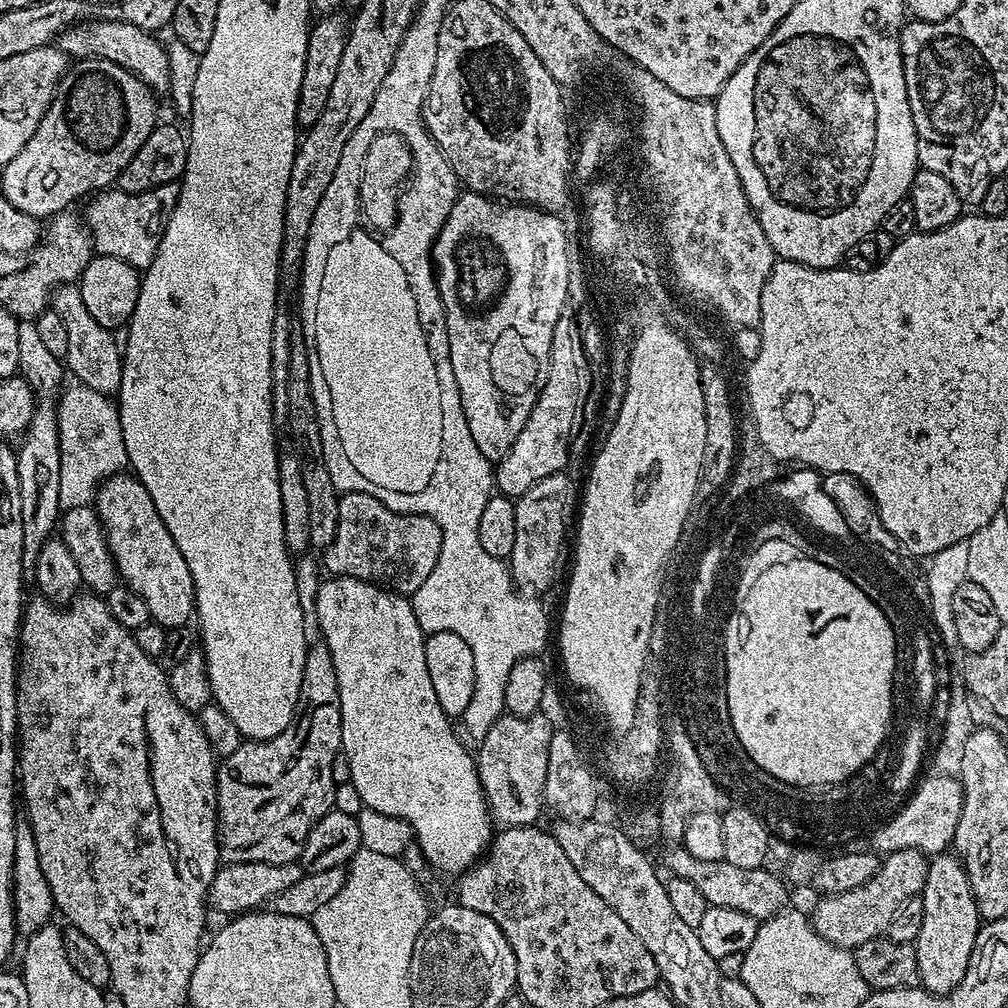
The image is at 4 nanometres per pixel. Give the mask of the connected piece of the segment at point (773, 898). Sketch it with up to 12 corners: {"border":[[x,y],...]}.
{"border":[[682,846],[664,856],[708,905],[758,922],[787,905],[789,889],[767,867],[702,862]]}

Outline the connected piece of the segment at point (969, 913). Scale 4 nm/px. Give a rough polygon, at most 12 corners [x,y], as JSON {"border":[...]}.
{"border":[[955,855],[929,859],[920,984],[947,996],[966,974],[982,923]]}

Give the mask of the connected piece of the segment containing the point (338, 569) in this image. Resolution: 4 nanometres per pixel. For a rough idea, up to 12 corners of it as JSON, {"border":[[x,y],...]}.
{"border":[[370,494],[338,500],[323,556],[411,597],[430,578],[442,530]]}

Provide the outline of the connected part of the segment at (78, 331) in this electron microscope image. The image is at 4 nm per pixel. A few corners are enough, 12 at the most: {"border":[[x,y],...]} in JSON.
{"border":[[75,283],[50,310],[66,325],[66,368],[81,385],[119,393],[122,348],[90,315]]}

